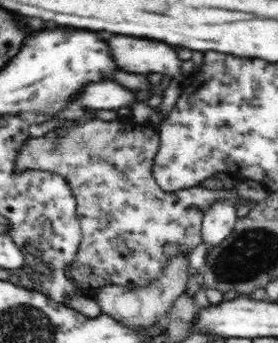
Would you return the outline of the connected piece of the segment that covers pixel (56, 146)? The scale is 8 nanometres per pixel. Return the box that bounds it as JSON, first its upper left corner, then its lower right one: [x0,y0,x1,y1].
[17,118,244,289]

